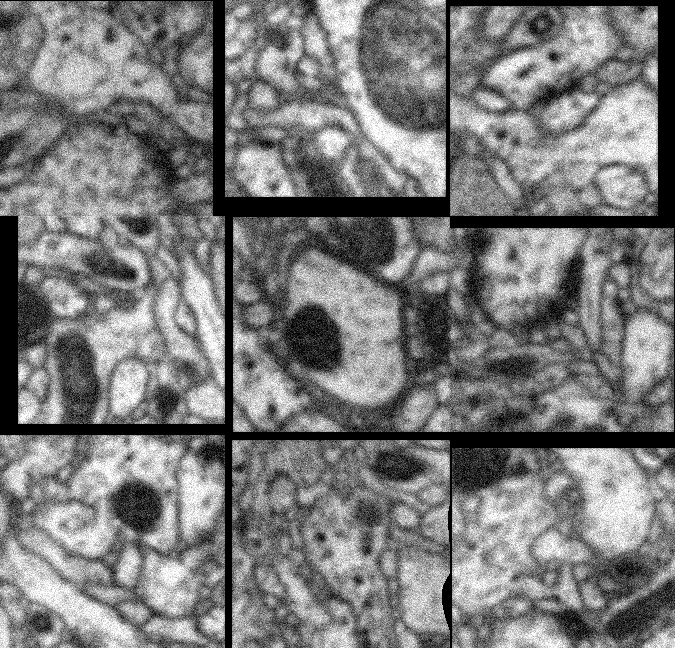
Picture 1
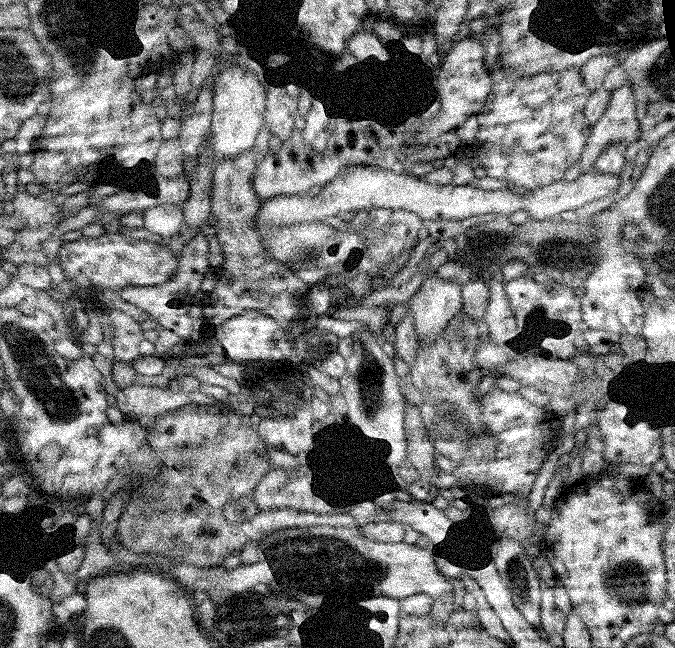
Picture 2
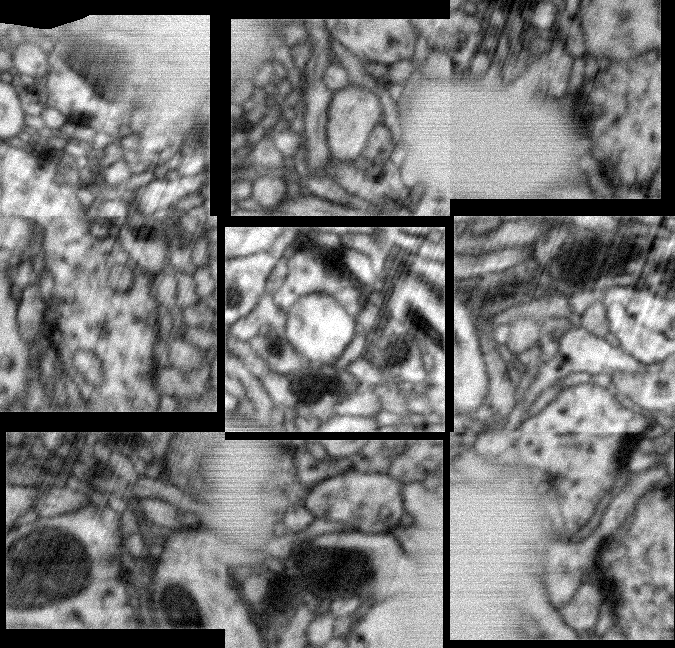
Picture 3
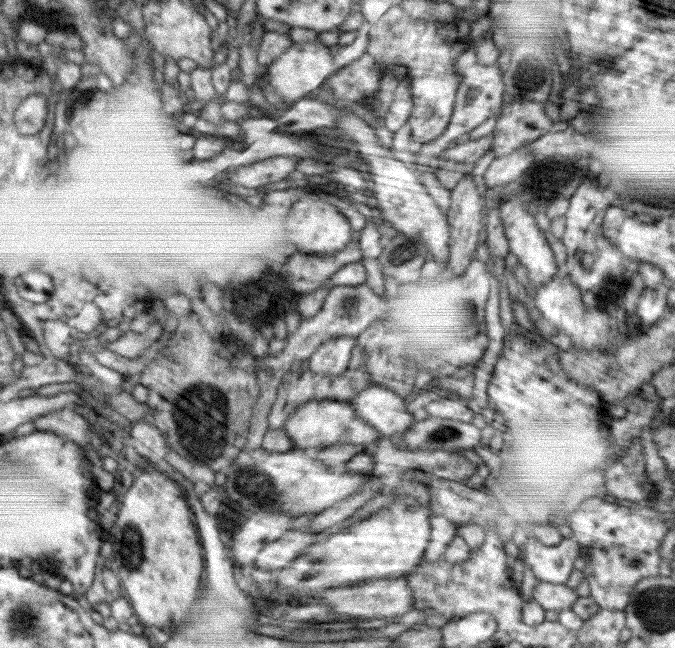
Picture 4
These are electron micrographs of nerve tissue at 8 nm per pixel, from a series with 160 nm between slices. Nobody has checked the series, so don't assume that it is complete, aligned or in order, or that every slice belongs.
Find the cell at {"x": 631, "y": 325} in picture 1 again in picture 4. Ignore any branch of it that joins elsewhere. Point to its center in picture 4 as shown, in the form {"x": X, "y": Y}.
{"x": 319, "y": 230}

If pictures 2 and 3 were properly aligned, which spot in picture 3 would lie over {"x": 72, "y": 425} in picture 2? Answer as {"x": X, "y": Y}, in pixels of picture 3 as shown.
{"x": 110, "y": 378}

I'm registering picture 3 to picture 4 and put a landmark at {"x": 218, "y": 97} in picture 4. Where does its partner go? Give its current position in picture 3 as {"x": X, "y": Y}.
{"x": 281, "y": 123}

